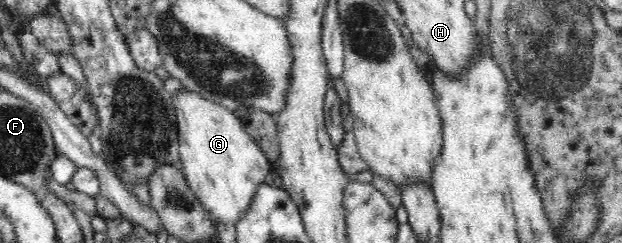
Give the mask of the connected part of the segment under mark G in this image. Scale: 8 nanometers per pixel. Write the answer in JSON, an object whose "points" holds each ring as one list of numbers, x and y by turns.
{"points":[[188,89,174,96,179,137,179,167,192,194,203,203,215,223,236,224,248,210,257,187,271,172,271,163,243,127,241,117,211,99]]}

